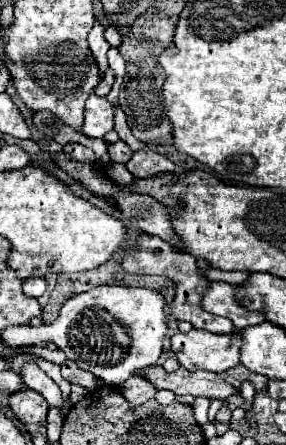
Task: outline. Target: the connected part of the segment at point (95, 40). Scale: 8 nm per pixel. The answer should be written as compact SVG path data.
M96 16L94 26L92 26L90 34L88 34L90 50L92 50L92 54L94 54L94 58L96 58L96 62L98 62L98 66L100 66L100 70L102 70L102 72L108 68L106 54L108 54L108 50L110 50L110 44L108 44L108 42L106 42L106 38L104 38L104 30L106 30L106 26L108 26L108 24L106 24L106 22L102 22L102 20Z

